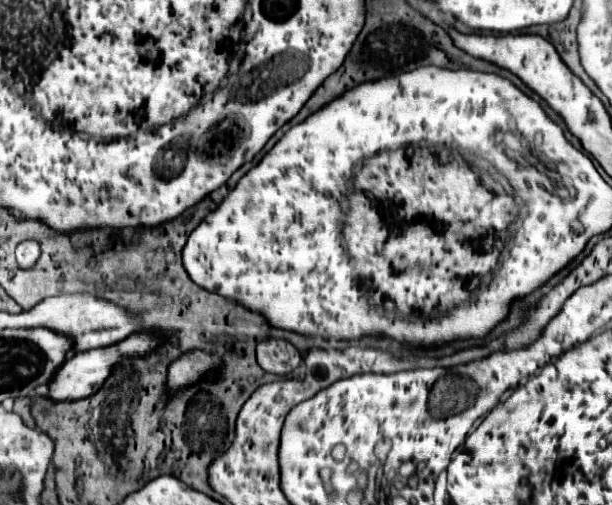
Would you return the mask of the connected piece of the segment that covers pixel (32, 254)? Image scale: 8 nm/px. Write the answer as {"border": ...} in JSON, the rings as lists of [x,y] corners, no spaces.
{"border":[[[24,242],[22,244],[22,258],[16,258],[18,266],[20,268],[32,268],[38,260],[38,254],[40,254],[38,242]]]}

